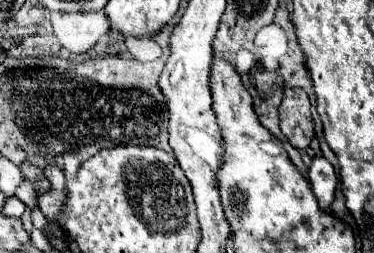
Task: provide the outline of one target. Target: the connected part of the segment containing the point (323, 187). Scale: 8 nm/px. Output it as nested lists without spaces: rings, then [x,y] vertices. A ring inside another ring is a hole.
[[[314,158],[308,170],[308,178],[316,198],[320,200],[320,208],[328,208],[334,202],[334,192],[338,186],[336,172],[326,158]]]

